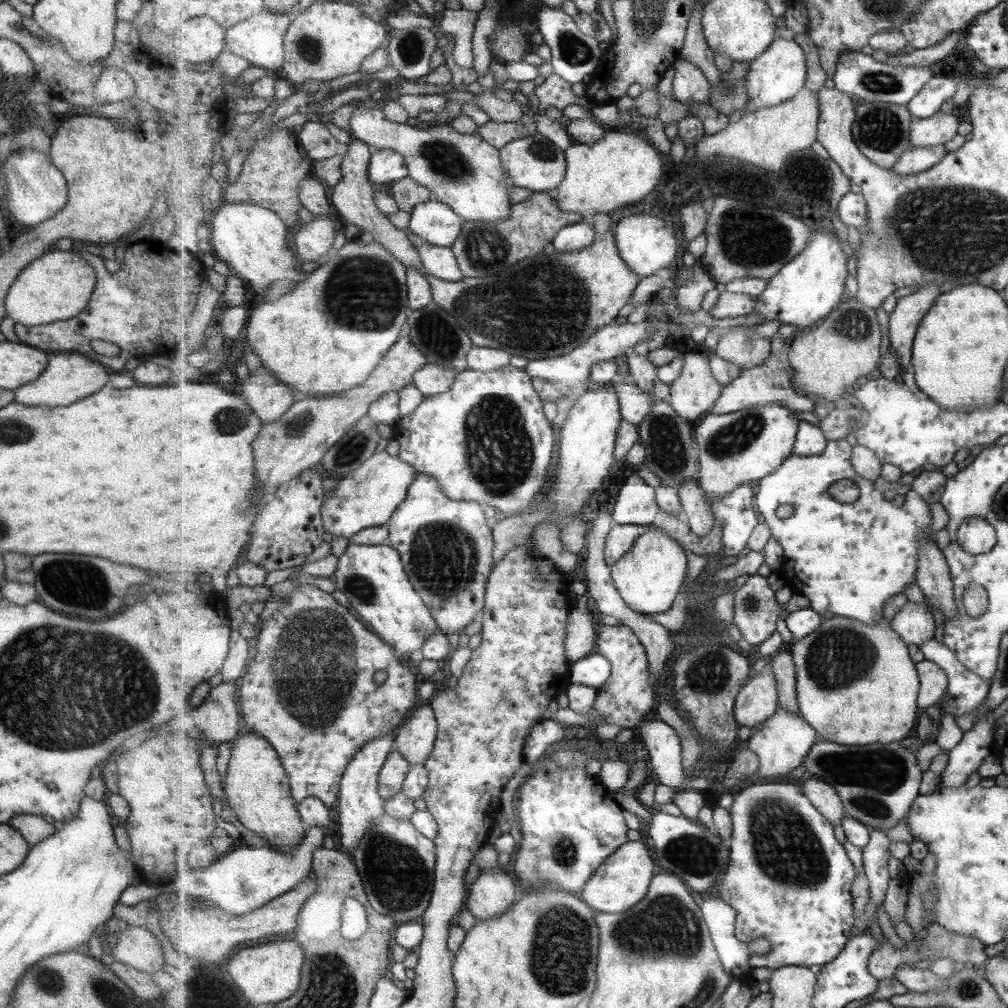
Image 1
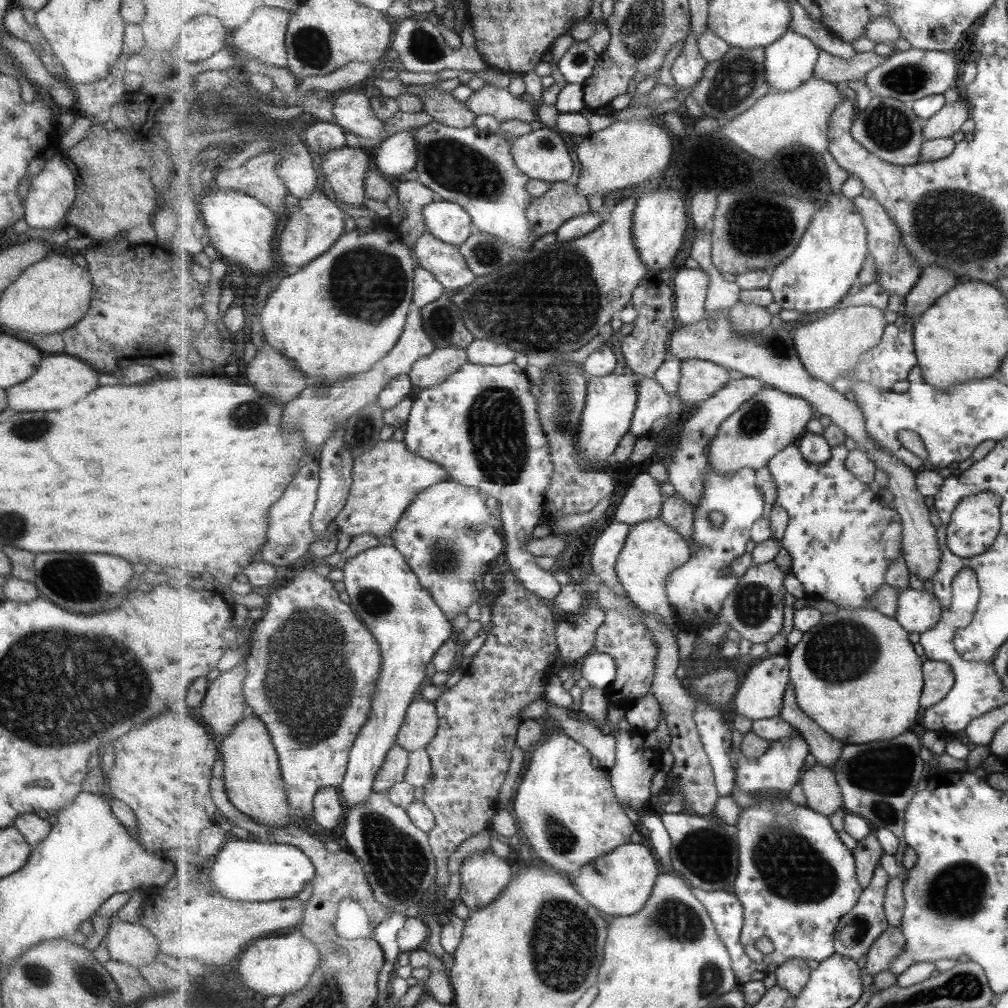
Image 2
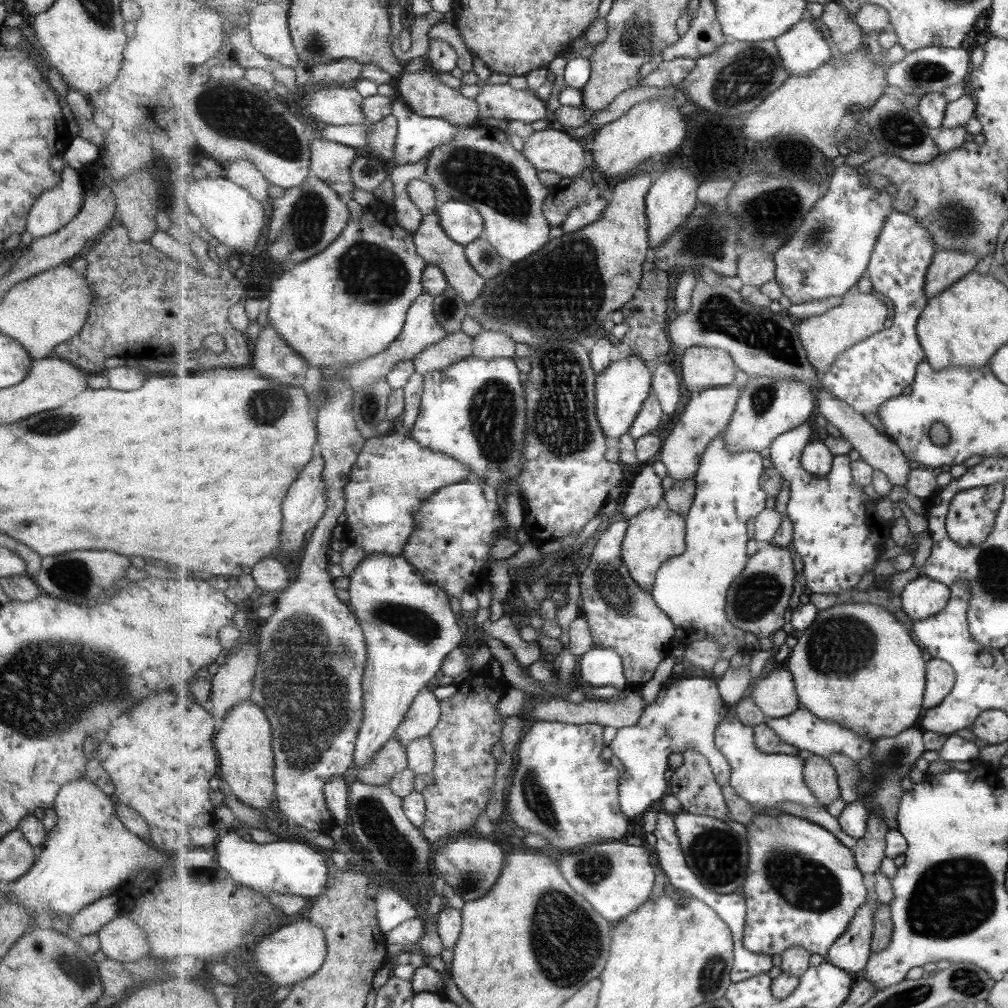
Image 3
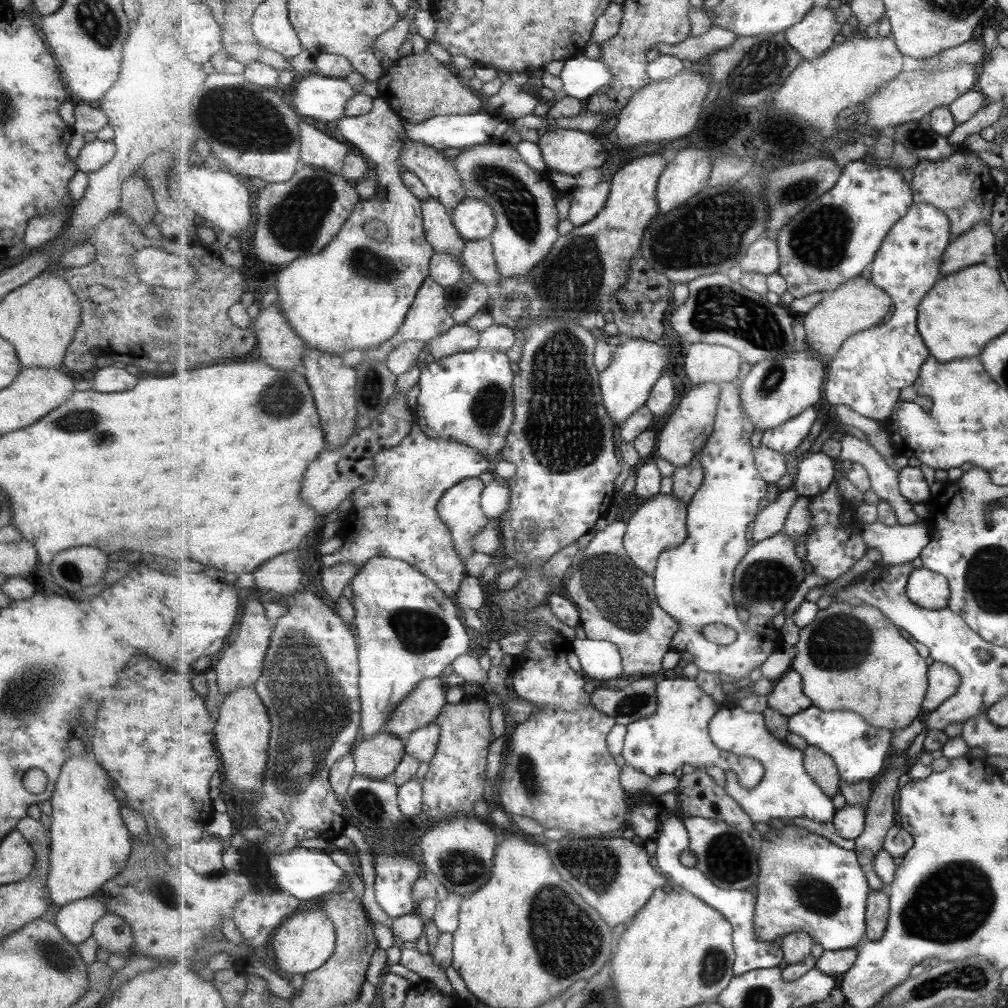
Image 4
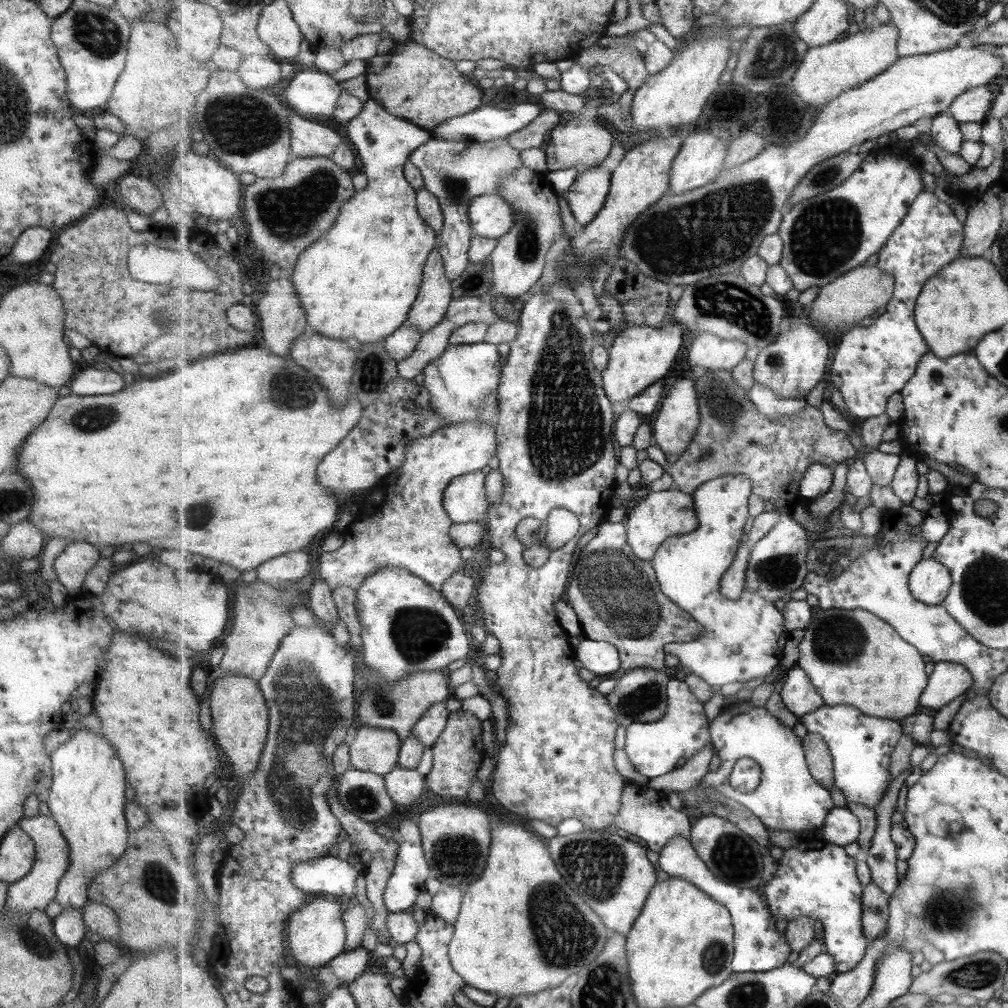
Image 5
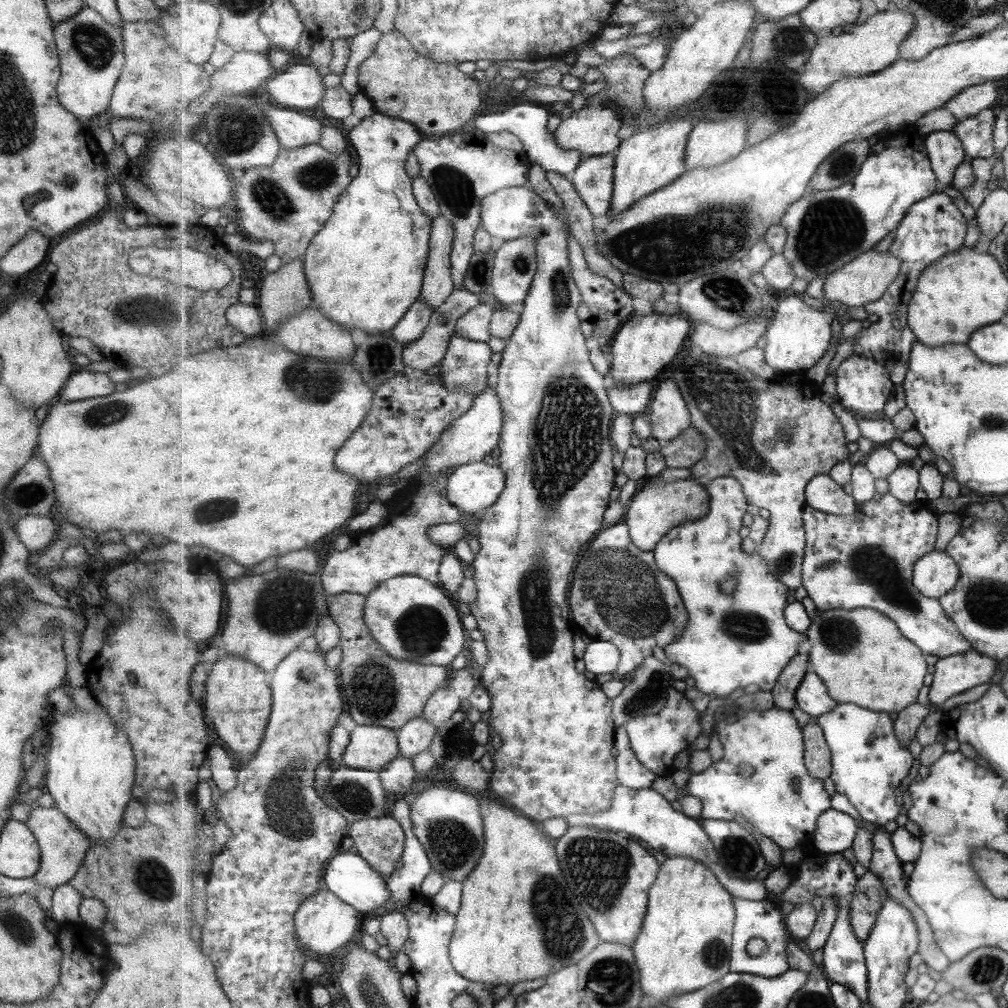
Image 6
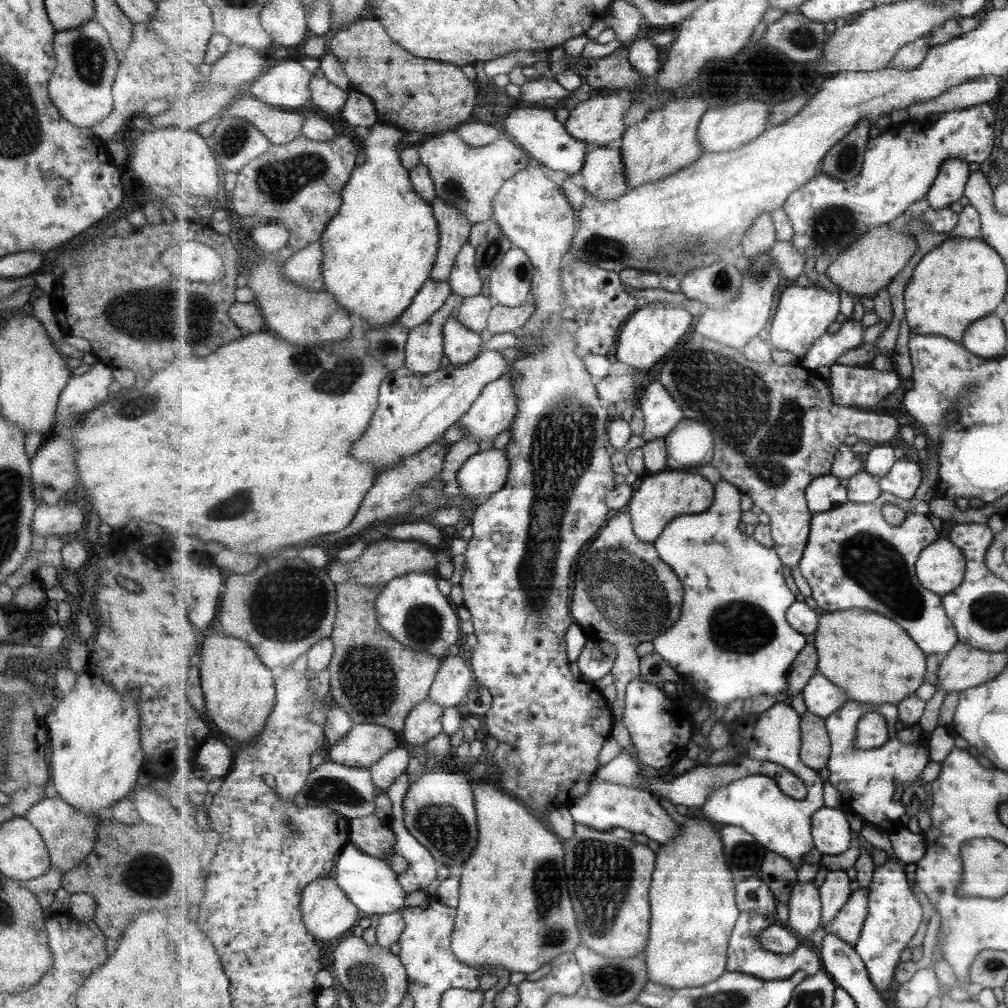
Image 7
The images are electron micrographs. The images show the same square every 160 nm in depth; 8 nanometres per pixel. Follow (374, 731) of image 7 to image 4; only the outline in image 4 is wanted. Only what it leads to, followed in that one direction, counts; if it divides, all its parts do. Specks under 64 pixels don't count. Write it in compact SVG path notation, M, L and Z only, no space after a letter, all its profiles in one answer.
M384 731L373 738L363 739L353 752L356 774L379 780L394 774L406 755L405 741L404 738Z

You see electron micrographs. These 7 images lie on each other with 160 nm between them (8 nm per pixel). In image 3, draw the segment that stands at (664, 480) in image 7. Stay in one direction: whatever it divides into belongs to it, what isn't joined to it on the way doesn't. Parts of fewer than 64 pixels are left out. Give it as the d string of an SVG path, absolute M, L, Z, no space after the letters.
M666 505L644 510L629 520L629 524L623 548L625 563L639 587L643 591L652 592L656 586L657 574L664 563L673 557L681 556L688 549L688 524L685 518Z

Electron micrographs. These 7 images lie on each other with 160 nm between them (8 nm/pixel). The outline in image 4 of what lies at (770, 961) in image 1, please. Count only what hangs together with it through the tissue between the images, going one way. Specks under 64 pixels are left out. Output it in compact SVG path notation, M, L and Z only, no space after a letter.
M788 825L782 832L771 830L762 835L760 846L760 877L754 891L756 904L756 937L761 942L782 940L802 930L811 936L825 951L844 951L856 947L867 933L866 914L868 898L873 891L857 851L845 850L829 838L809 832L795 825Z

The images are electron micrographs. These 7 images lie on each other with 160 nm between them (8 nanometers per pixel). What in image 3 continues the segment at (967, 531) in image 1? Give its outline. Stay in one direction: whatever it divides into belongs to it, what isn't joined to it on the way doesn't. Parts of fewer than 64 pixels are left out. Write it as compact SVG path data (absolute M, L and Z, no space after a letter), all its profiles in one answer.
M995 482L959 492L951 501L948 511L946 529L949 538L963 548L980 546L983 541L987 540L1002 503L1003 491L1003 485L1000 482Z

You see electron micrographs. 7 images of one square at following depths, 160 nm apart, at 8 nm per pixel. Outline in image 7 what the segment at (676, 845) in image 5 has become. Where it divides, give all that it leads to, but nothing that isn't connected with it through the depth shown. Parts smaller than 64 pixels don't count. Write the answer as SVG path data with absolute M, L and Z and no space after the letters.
M757 911L740 913L728 950L729 972L750 974L763 980L785 980L800 970L806 970L809 975L825 971L819 948L812 943L803 943L793 954L777 954L763 947L760 934L774 923L777 923L777 920L771 920L767 915Z

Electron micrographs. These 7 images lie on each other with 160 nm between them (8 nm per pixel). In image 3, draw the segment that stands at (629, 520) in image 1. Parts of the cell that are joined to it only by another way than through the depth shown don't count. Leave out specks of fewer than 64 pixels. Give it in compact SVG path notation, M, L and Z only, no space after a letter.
M650 465L643 466L631 484L625 494L626 499L622 508L626 520L635 518L644 510L664 505L666 491L663 490L661 478L655 474L655 470Z

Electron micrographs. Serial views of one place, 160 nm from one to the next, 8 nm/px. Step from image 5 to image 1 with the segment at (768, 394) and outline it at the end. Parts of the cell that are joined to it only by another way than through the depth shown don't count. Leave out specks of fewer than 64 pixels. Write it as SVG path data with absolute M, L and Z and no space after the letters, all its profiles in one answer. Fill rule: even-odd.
M843 439L828 441L827 448L821 454L815 456L793 454L785 460L783 466L781 466L777 472L759 480L760 485L757 488L755 502L762 520L769 525L772 536L783 548L783 561L779 573L782 575L785 582L788 583L788 586L791 587L795 593L807 597L810 601L809 607L817 611L823 617L827 612L831 612L833 616L854 618L854 620L859 620L865 624L869 624L869 627L873 627L884 620L885 605L887 605L887 601L899 594L905 594L907 587L916 584L922 538L929 534L929 528L931 528L931 524L933 524L933 516L931 516L931 508L929 508L930 502L913 488L905 494L905 502L900 506L896 506L890 500L885 500L883 492L877 490L875 482L863 478L855 470L852 463L853 453L854 446L851 446L846 439ZM781 504L792 504L794 506L795 511L790 517L779 518L779 516L775 514L777 508L779 508Z

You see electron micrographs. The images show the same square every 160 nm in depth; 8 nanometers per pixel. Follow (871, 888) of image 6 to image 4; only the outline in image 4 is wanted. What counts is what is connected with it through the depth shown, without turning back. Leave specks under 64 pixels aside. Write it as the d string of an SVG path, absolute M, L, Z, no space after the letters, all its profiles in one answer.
M872 891L868 898L866 914L866 935L871 941L881 940L886 933L890 919L890 898L888 891Z

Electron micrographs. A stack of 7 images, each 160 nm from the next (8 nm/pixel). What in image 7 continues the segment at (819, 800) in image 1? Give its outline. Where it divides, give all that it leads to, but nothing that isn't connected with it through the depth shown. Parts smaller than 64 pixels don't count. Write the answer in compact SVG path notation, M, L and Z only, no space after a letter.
M805 712L802 715L802 761L816 771L828 768L832 756L832 739L826 721L816 714Z

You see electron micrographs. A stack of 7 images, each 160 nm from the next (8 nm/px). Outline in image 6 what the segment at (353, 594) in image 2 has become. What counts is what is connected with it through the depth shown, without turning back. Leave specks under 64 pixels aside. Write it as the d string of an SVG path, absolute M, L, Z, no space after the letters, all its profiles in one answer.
M400 575L380 584L369 595L365 606L365 622L373 639L393 658L449 667L463 652L467 632L458 608L442 588L419 575Z

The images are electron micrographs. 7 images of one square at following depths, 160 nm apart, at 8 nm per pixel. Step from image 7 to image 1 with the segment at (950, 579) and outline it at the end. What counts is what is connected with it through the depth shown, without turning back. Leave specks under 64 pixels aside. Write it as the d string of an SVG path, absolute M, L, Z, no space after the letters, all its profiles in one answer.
M909 602L892 621L893 630L901 635L907 645L913 644L920 648L923 643L935 638L937 622L927 607L927 604Z

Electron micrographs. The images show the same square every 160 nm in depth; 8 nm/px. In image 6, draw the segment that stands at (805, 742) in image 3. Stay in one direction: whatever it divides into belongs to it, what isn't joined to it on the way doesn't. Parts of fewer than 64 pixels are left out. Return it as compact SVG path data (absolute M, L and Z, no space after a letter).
M849 703L839 704L836 710L814 720L824 727L832 750L831 778L836 782L838 793L846 796L863 820L885 826L905 813L900 791L918 765L912 751L902 747L897 738L895 715Z

